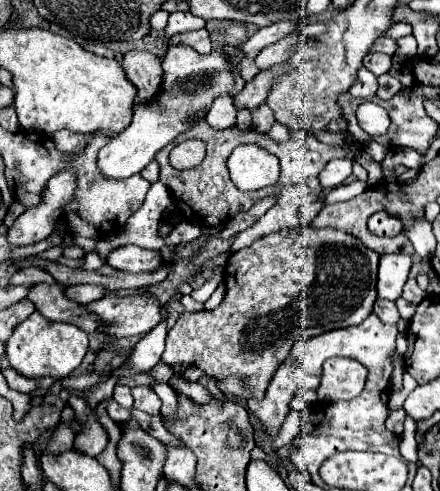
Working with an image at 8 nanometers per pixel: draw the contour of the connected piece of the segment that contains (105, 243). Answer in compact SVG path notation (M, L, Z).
M154 182L152 188L148 190L148 196L140 208L140 212L132 214L128 218L128 224L108 236L104 236L98 242L96 252L106 260L108 252L126 246L126 244L136 244L140 248L150 248L150 250L162 250L166 246L166 240L158 236L158 224L166 212L170 212L170 204L176 204L172 200L172 194L164 184Z

